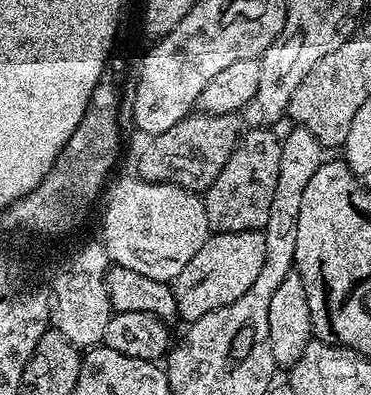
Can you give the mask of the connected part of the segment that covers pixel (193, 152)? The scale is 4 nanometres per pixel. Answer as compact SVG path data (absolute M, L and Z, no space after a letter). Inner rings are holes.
M199 111L183 117L174 123L174 127L170 127L170 131L162 131L147 142L149 145L136 161L135 176L150 183L181 185L193 191L208 189L210 183L218 179L218 171L226 167L226 159L230 159L241 136L240 119L235 113L210 115Z

